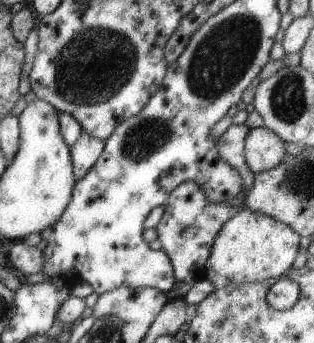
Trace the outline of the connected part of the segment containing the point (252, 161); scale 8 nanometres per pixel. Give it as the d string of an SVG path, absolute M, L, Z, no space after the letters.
M265 126L249 129L245 141L245 162L255 174L271 170L279 166L287 154L284 143L276 132Z

